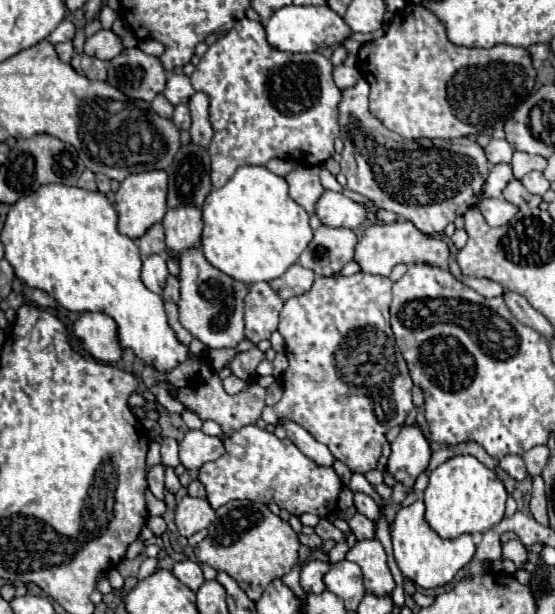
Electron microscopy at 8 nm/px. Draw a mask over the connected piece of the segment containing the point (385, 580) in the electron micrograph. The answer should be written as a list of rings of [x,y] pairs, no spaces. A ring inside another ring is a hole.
[[[378,539],[356,541],[356,545],[350,547],[346,559],[360,565],[364,575],[364,587],[368,593],[374,593],[374,595],[392,593],[394,579],[388,571],[386,553]]]

